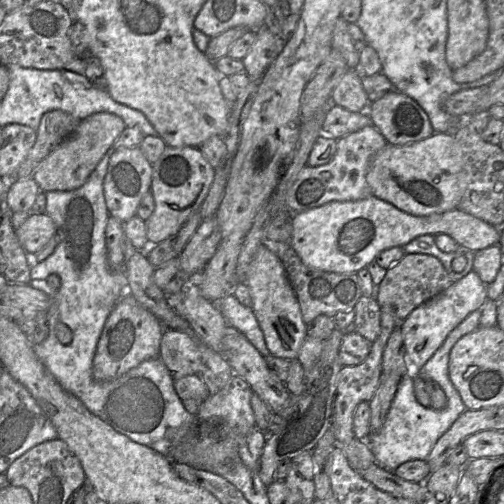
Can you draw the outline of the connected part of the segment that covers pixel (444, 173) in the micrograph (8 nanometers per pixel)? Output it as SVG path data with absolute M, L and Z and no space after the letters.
M434 133L404 146L387 144L373 158L366 175L371 194L415 216L427 216L458 208L462 196L462 151L453 134Z

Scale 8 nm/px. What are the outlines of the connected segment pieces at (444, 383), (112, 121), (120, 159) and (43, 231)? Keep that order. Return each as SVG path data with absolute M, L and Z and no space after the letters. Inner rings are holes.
M487 299L482 308L471 312L447 336L443 344L420 369L413 369L411 376L404 375L392 400L386 420L378 433L368 435L368 446L378 465L394 472L404 462L410 460L426 460L437 440L452 426L457 418L466 410L458 390L449 378L449 357L456 342L477 327L493 327L497 325L498 301ZM421 377L425 381L435 381L447 397L447 404L441 410L422 406L414 394L414 378Z
M99 112L83 119L75 131L56 147L35 169L32 178L40 188L40 191L71 191L82 186L95 169L106 152L126 128L123 119L115 114Z
M140 147L118 148L113 152L103 182L103 195L109 216L125 223L136 215L142 197L151 190L152 166Z
M31 213L24 223L15 230L15 234L23 250L27 254L33 255L49 242L55 234L55 226L46 213Z

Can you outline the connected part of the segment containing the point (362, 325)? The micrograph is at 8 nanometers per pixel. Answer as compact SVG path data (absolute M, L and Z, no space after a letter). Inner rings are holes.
M377 286L371 296L362 295L354 307L352 330L373 343L380 334L381 306L377 300Z

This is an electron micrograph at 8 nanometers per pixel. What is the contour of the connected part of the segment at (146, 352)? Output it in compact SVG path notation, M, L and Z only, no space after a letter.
M133 296L122 297L105 321L93 359L93 377L106 382L119 378L141 362L159 356L159 347L165 327Z

